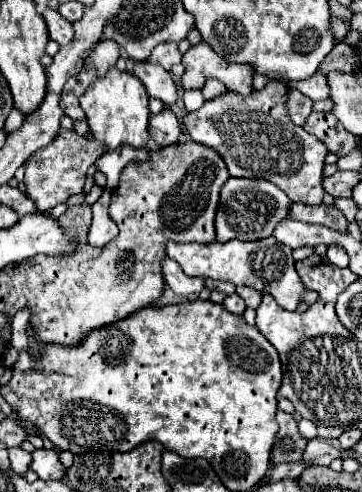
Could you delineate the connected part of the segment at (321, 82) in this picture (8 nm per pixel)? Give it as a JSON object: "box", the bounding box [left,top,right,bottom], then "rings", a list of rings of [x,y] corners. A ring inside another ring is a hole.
{"box":[287,70,329,102],"rings":[[[317,70],[317,72],[315,72],[311,78],[307,78],[307,80],[288,81],[287,86],[288,88],[291,88],[291,90],[297,88],[297,90],[303,92],[305,96],[309,96],[313,102],[317,102],[317,100],[329,96],[327,74],[321,72],[321,70]]]}

